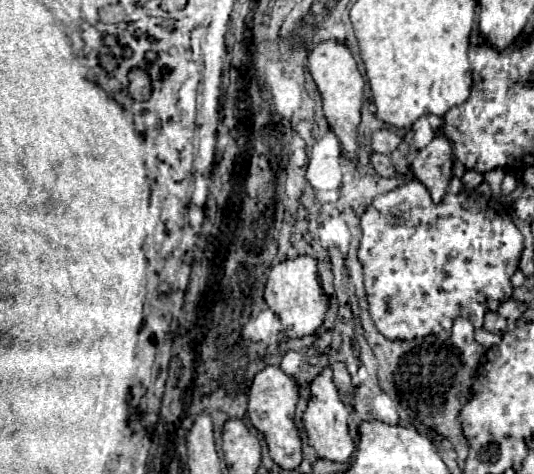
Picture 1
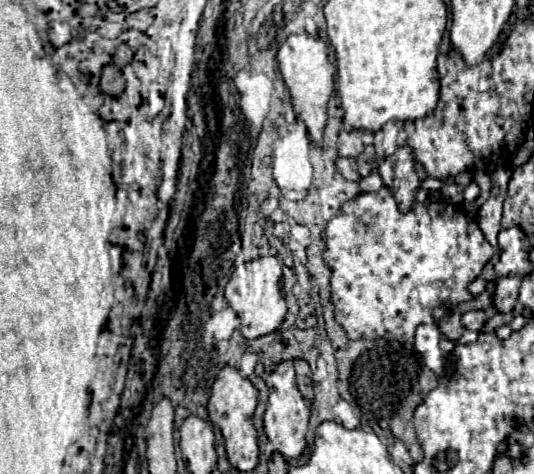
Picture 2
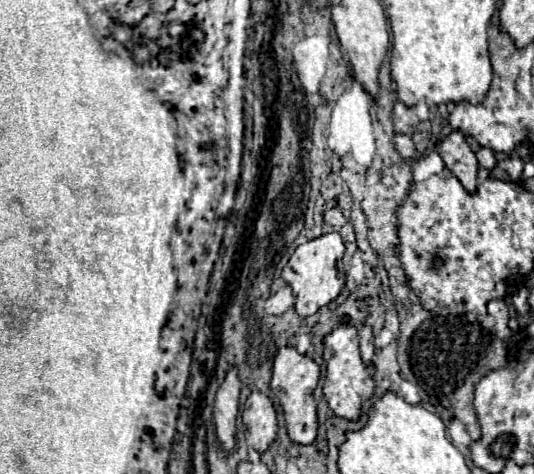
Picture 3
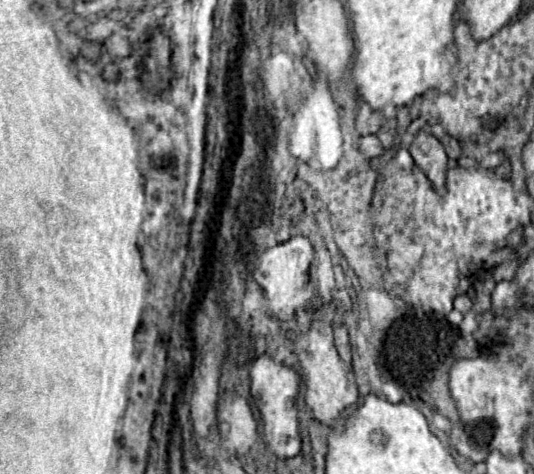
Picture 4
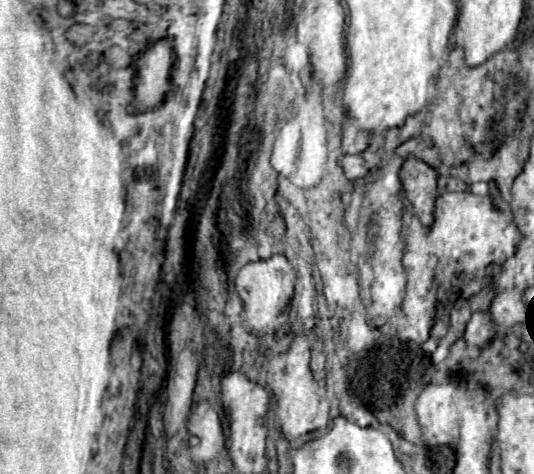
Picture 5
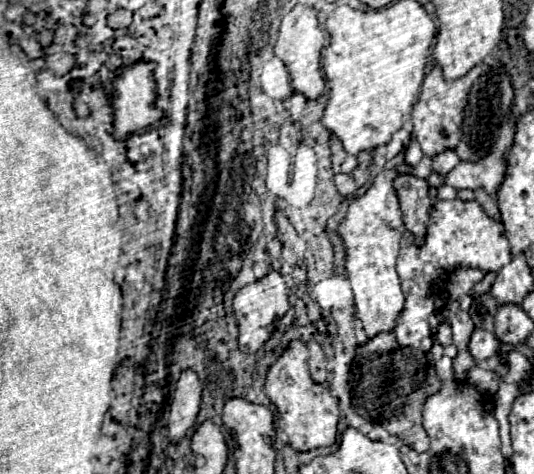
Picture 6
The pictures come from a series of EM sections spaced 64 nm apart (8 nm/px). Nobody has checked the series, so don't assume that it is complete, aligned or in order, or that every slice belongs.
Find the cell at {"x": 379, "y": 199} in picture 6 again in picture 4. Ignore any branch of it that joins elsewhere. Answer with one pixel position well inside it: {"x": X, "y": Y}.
{"x": 404, "y": 254}

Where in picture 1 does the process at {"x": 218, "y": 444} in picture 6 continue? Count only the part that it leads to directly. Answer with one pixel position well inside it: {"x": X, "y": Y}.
{"x": 242, "y": 451}

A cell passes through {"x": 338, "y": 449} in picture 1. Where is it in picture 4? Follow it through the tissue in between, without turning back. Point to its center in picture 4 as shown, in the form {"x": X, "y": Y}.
{"x": 331, "y": 388}

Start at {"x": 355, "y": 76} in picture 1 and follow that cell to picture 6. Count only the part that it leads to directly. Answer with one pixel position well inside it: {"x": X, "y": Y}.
{"x": 300, "y": 42}

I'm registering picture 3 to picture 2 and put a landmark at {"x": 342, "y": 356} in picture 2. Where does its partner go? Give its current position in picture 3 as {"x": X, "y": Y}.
{"x": 409, "y": 330}

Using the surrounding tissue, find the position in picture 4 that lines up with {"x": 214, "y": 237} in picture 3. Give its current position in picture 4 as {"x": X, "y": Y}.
{"x": 181, "y": 241}

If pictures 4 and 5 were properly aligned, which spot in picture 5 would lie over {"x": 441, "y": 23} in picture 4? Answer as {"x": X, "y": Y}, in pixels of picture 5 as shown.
{"x": 438, "y": 44}

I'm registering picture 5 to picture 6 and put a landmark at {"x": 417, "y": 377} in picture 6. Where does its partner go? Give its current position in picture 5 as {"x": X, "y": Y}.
{"x": 411, "y": 368}

